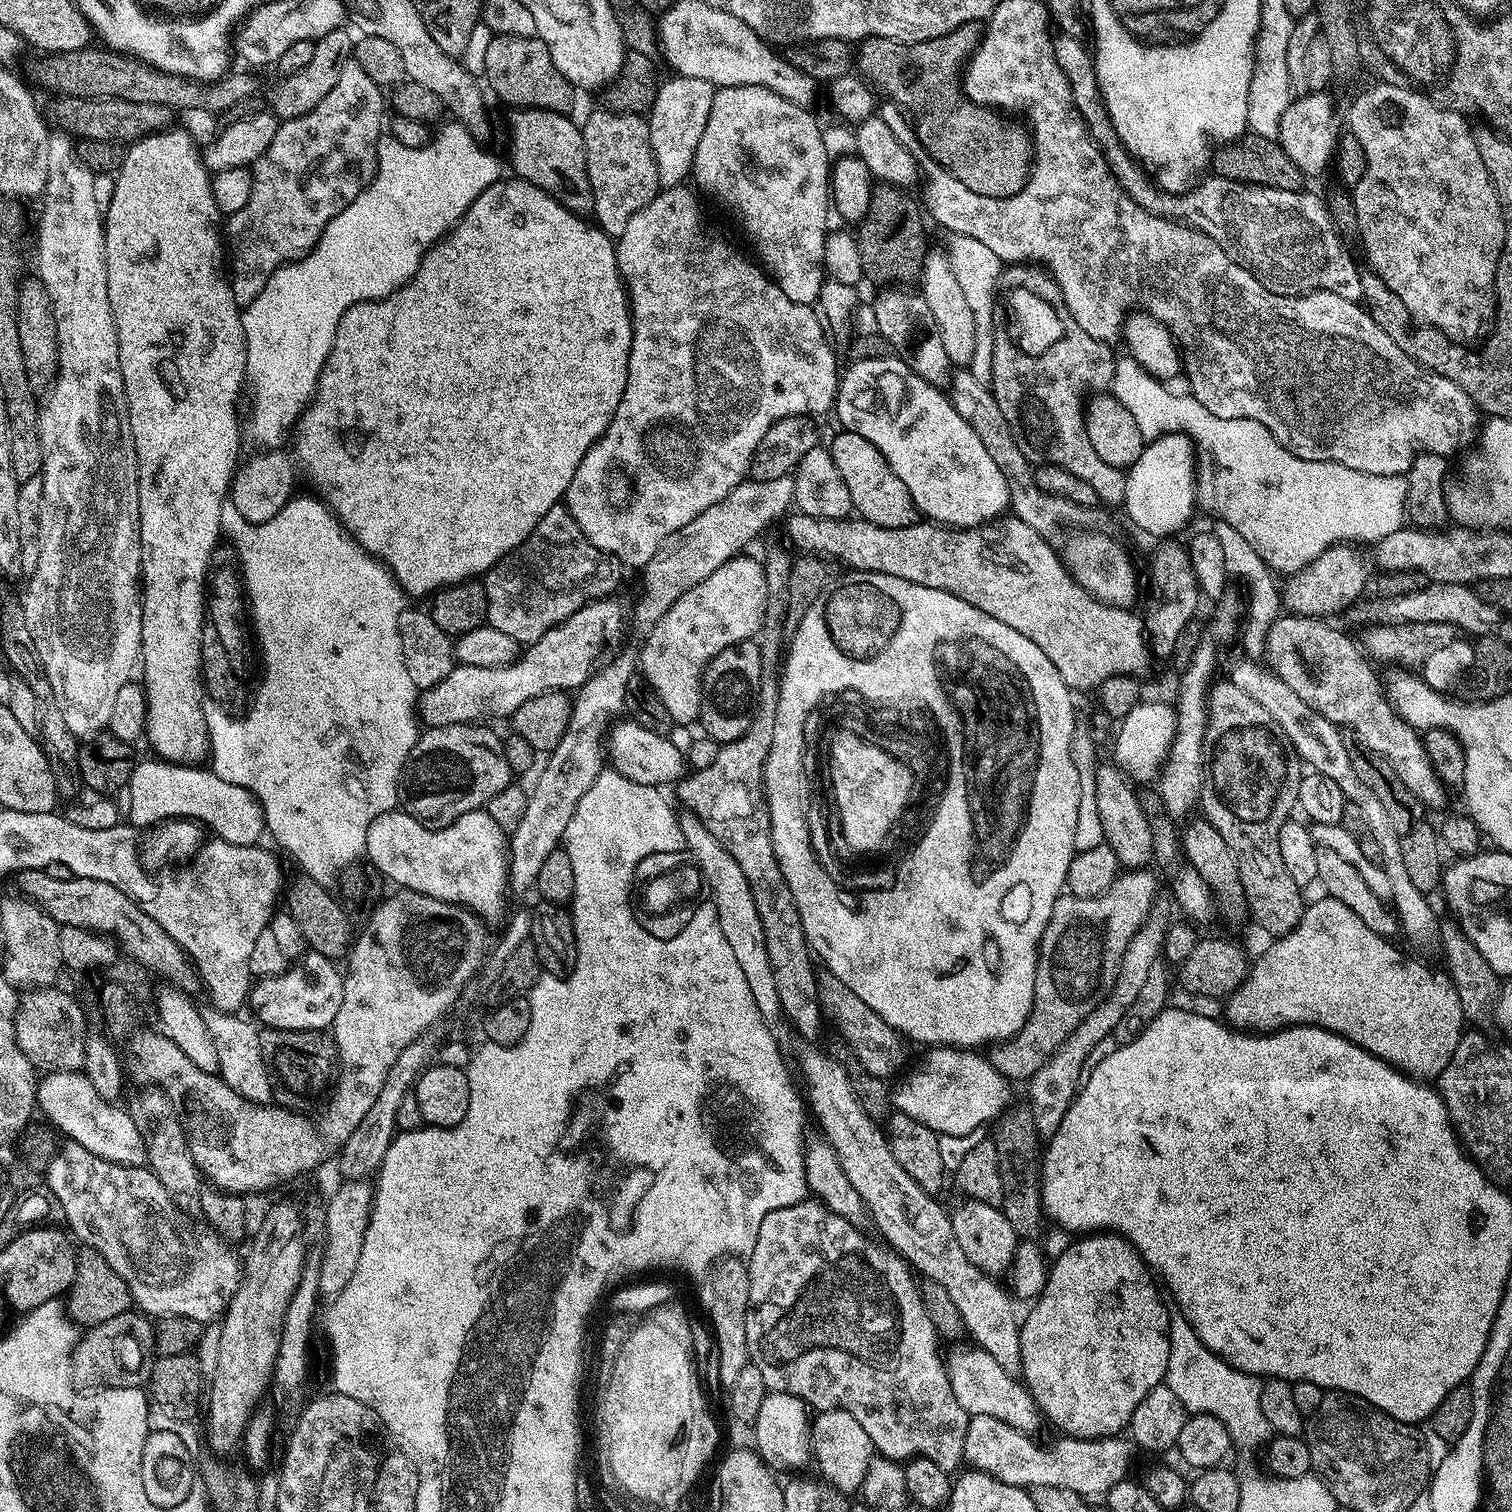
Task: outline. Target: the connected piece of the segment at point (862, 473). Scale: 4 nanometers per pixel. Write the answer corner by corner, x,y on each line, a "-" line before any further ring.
840,430
830,443
830,451
834,466
838,466
838,474
842,474
842,482
846,482
846,490
850,490
852,507
859,519
887,528
901,528
917,523
918,513
910,498
910,490
902,486
902,478
890,470
886,458
882,458
880,451
866,442
862,434

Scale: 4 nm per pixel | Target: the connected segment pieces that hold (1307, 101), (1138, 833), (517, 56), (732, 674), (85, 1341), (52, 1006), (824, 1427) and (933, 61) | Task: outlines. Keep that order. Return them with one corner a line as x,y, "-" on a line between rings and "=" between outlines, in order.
1307,91
1297,95
1282,114
1278,141
1305,177
1320,176
1329,171
1336,154
1336,144
1342,135
1342,120
1336,117
1336,104
1327,91
=
1097,763
1095,783
1095,797
1098,804
1098,815
1102,820
1102,830
1104,831
1103,843
1114,850
1121,865
1125,869
1135,870
1138,868
1148,868
1152,861
1152,824
1148,816
1144,813
1144,808
1140,805
1140,800
1136,797
1133,785
1128,776
1121,772
1115,763
=
493,35
486,49
486,70
483,79
488,80
492,92
500,100
512,104
513,109
537,108
547,112
571,113
573,84
564,77
562,70
550,58
548,44
534,36
=
753,639
743,640
734,646
726,646
726,650
719,652
719,654
708,663
708,669
704,671
704,697
702,698
700,718
698,721
699,727
704,727
701,728
703,735
708,736
712,740
717,740
720,745
723,745
734,742
746,734
752,720
750,713
757,703
761,678
762,657
=
131,1310
87,1329
74,1353
74,1380
88,1390
108,1384
146,1384
155,1360
155,1325
143,1313
=
58,989
32,990
19,1001
16,1016
16,1043
41,1073
80,1072
88,1048
88,1032
84,1029
84,1012
68,992
=
831,1408
825,1412
817,1411
810,1420
810,1435
814,1464
816,1460
821,1474
832,1483
829,1485
837,1492
859,1493
866,1478
866,1470
872,1461
874,1449
870,1442
870,1434
862,1430
858,1418
854,1418
854,1414
841,1408
=
975,23
963,24
938,38
913,44
899,44
890,38
867,36
859,41
855,49
854,68
880,96
884,95
884,98
907,113
914,129
915,143
924,147
923,155
932,159
933,164
940,165
954,178
958,178
958,182
975,196
1013,196
1023,190
1028,173
1032,171
1034,149
1031,139
1016,128
1004,129
987,107
977,106
966,99
957,84
958,73
971,57
981,35
981,25

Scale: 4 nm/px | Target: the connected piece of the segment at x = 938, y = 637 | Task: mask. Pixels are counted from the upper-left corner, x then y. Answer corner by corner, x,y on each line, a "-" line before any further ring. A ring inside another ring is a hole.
848,570
848,571
845,571
845,572
844,572
844,573
843,573
843,574
844,574
844,575
845,575
845,576
844,576
844,577
842,577
842,578
841,578
841,580
840,580
840,581
838,581
838,582
837,582
837,584
836,584
836,581
835,581
835,583
833,583
833,584
832,584
832,585
831,585
831,587
829,587
829,588
828,588
828,591
829,591
829,592
830,592
830,593
831,593
831,594
832,594
832,604
818,604
818,603
816,603
816,602
814,602
814,604
815,604
815,606
816,606
816,608
813,608
813,607
812,607
812,606
810,606
810,608
811,608
811,609
812,609
812,612
809,612
809,611
808,611
808,610
806,610
806,615
808,615
808,620
805,620
805,618
802,618
802,622
801,622
801,623
800,623
800,626
799,626
799,628
798,628
798,630
797,630
797,631
796,631
796,633
793,633
793,634
792,634
792,635
791,635
791,638
790,638
790,645
789,645
789,646
788,646
788,647
787,647
787,650
786,650
786,661
785,661
785,662
784,662
784,663
783,663
783,666
782,666
782,677
781,677
781,678
780,678
780,679
779,679
779,686
780,686
780,697
779,697
779,698
778,698
778,708
777,708
777,718
776,718
776,719
775,719
775,729
774,729
774,742
770,742
770,750
769,750
769,751
768,751
768,758
767,758
767,760
766,760
766,766
765,766
765,767
764,767
764,795
765,795
765,797
766,797
766,799
767,799
767,801
768,801
768,813
769,813
769,814
770,814
770,822
771,822
771,823
772,823
772,841
773,841
773,842
774,842
774,852
775,852
775,854
776,854
776,857
777,857
777,858
778,858
778,866
779,866
779,867
780,867
780,869
781,869
781,870
782,870
782,874
783,874
783,875
784,875
784,877
785,877
785,878
786,878
786,882
787,882
787,883
788,883
788,885
789,885
789,886
790,886
790,894
791,894
791,895
792,895
792,897
793,897
793,898
794,898
794,902
795,902
795,903
796,903
796,905
797,905
797,906
798,906
798,914
799,914
799,915
800,915
800,917
801,917
801,918
802,918
802,930
803,930
803,931
804,931
804,936
805,936
805,937
806,937
806,939
808,939
808,946
809,946
809,949
811,949
811,951
812,951
812,952
813,952
813,953
815,953
815,955
816,955
816,956
817,956
817,957
818,957
818,960
819,960
819,963
820,963
820,960
821,960
821,962
822,962
822,963
824,963
824,964
825,964
825,966
826,966
826,967
828,967
828,969
827,969
827,971
828,971
828,972
829,972
829,973
830,973
830,975
832,975
832,976
833,976
833,977
834,977
834,978
838,978
838,979
839,979
839,980
841,980
841,981
842,981
842,983
844,983
844,985
845,985
845,986
847,986
847,988
849,988
849,989
850,989
850,990
854,990
854,994
858,994
858,998
862,998
862,1002
866,1002
866,1006
870,1006
870,1010
874,1010
874,1014
878,1014
878,1018
882,1018
882,1022
886,1022
886,1023
887,1023
887,1024
889,1024
889,1026
890,1026
890,1027
891,1027
891,1028
892,1028
892,1029
893,1029
893,1030
895,1030
895,1031
896,1031
896,1032
898,1032
898,1033
900,1033
900,1035
901,1035
901,1037
904,1037
904,1038
907,1038
907,1039
908,1039
908,1040
909,1040
909,1041
911,1041
911,1040
910,1040
910,1039
912,1039
912,1040
917,1040
917,1042
918,1042
918,1043
920,1043
920,1044
926,1044
926,1045
925,1045
925,1046
946,1046
946,1047
950,1047
950,1048
958,1048
958,1049
967,1049
967,1050
980,1050
980,1049
983,1049
983,1048
982,1048
982,1046
983,1046
983,1044
988,1044
988,1043
990,1043
990,1042
991,1042
991,1040
998,1040
998,1041
994,1041
994,1042
1007,1042
1007,1041
1009,1041
1009,1040
1011,1040
1011,1039
1012,1039
1012,1037
1013,1037
1013,1036
1016,1036
1016,1035
1018,1035
1018,1034
1019,1034
1019,1031
1020,1031
1020,1030
1022,1030
1022,1026
1023,1026
1023,1025
1024,1025
1024,1023
1026,1023
1026,1022
1027,1022
1027,1020
1028,1020
1028,1015
1029,1015
1029,1014
1031,1014
1031,1012
1032,1012
1032,1003
1033,1003
1033,1002
1034,1002
1034,982
1035,982
1035,981
1036,981
1036,958
1037,958
1037,956
1039,956
1039,954
1040,954
1040,939
1041,939
1041,938
1042,938
1042,934
1043,934
1043,933
1044,933
1044,931
1045,931
1045,930
1046,930
1046,922
1050,922
1050,914
1051,914
1051,913
1052,913
1052,911
1053,911
1053,910
1054,910
1054,902
1055,902
1055,901
1056,901
1056,900
1057,900
1057,898
1058,898
1058,897
1059,897
1059,896
1061,896
1061,894
1062,894
1062,893
1063,893
1063,892
1064,892
1064,891
1065,891
1065,888
1066,888
1066,885
1067,885
1067,883
1068,883
1068,871
1069,871
1069,870
1070,870
1070,862
1071,862
1071,861
1072,861
1072,857
1073,857
1073,856
1075,856
1075,855
1076,855
1076,853
1077,853
1077,850
1076,850
1076,848
1075,848
1075,846
1074,846
1074,830
1075,830
1075,826
1076,826
1076,825
1077,825
1077,817
1078,817
1078,802
1079,802
1079,780
1078,780
1078,770
1076,770
1076,769
1075,769
1075,768
1074,768
1074,761
1073,761
1073,759
1072,759
1072,757
1071,757
1071,744
1072,744
1072,740
1073,740
1073,736
1075,736
1075,735
1076,735
1076,734
1077,734
1077,732
1078,732
1078,727
1076,727
1076,708
1075,708
1075,706
1074,706
1074,705
1072,705
1072,696
1073,696
1073,697
1074,697
1074,692
1073,692
1073,689
1070,689
1070,688
1068,688
1068,687
1067,687
1067,686
1066,686
1066,682
1062,682
1062,674
1058,674
1058,670
1054,670
1054,662
1050,662
1050,658
1046,658
1046,654
1042,654
1042,650
1038,650
1038,646
1034,646
1034,642
1030,642
1030,638
1025,638
1025,637
1024,637
1024,636
1023,636
1023,634
1018,634
1018,630
1010,630
1010,626
1006,626
1006,622
998,622
998,618
990,618
990,614
982,614
982,610
978,610
978,609
977,609
977,608
975,608
975,607
974,607
974,606
970,606
970,602
962,602
962,598
954,598
954,594
946,594
946,590
930,590
930,586
918,586
918,585
917,585
917,584
915,584
915,583
914,583
914,582
906,582
906,581
905,581
905,580
903,580
903,579
902,579
902,578
894,578
894,577
893,577
893,576
891,576
891,575
890,575
890,574
878,574
878,573
877,573
877,572
853,572
853,571
851,571
851,570
-
848,624
853,624
853,625
854,625
854,626
853,626
853,627
851,627
851,629
852,629
852,632
851,632
851,634
852,634
852,636
858,636
858,637
859,637
859,638
860,638
860,640
866,640
866,641
868,641
868,640
880,640
880,636
884,636
884,648
876,648
876,644
872,644
872,648
840,648
840,640
844,640
844,628
848,628
-
878,706
880,706
880,708
882,708
882,706
890,706
890,730
892,730
892,756
900,756
900,764
892,764
892,796
900,796
900,812
908,812
908,820
924,820
924,824
920,824
920,828
884,828
884,732
878,732
878,728
880,728
880,724
878,724
-
924,758
930,758
930,764
940,764
940,766
936,766
936,770
934,770
934,772
936,772
936,774
932,774
932,776
936,776
936,778
934,778
934,782
936,782
936,784
932,784
932,786
934,786
934,788
936,788
936,790
928,790
928,798
924,798
924,776
926,776
926,774
924,774

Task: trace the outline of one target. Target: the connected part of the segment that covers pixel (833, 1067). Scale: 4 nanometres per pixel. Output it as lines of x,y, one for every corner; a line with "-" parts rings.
808,1046
804,1052
802,1064
804,1072
808,1078
808,1098
807,1105
816,1114
816,1120
820,1123
820,1128
824,1131
823,1139
834,1150
834,1154
838,1158
838,1162
842,1166
842,1174
846,1174
846,1178
850,1178
850,1186
854,1186
854,1190
858,1190
858,1194
862,1198
867,1215
872,1215
872,1220
876,1223
876,1228
893,1244
895,1251
921,1277
938,1282
938,1286
946,1289
946,1294
950,1298
950,1302
954,1302
954,1306
960,1315
961,1325
973,1336
975,1347
986,1350
986,1354
990,1354
990,1358
994,1358
994,1362
998,1362
998,1366
1002,1366
1002,1370
1006,1370
1011,1374
1020,1372
1020,1324
1018,1316
1016,1320
1016,1308
1013,1297
1007,1291
1003,1292
998,1285
995,1284
993,1277
987,1272
983,1272
976,1264
970,1262
970,1258
966,1258
966,1254
962,1254
962,1246
958,1246
958,1242
952,1233
952,1217
942,1205
936,1201
935,1195
929,1194
922,1190
922,1186
918,1186
918,1182
914,1182
914,1178
910,1178
910,1174
906,1174
906,1170
902,1170
902,1166
898,1166
898,1162
894,1158
894,1154
888,1145
888,1137
885,1129
881,1127
870,1114
866,1114
866,1110
862,1108
862,1103
851,1089
850,1078
844,1069
841,1061
835,1056
826,1056
819,1052
818,1049
812,1048
816,1046

